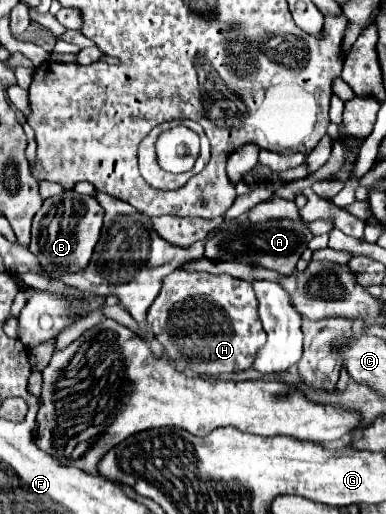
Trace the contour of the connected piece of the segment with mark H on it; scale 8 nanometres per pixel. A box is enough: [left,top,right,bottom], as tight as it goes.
[147,270,265,374]

